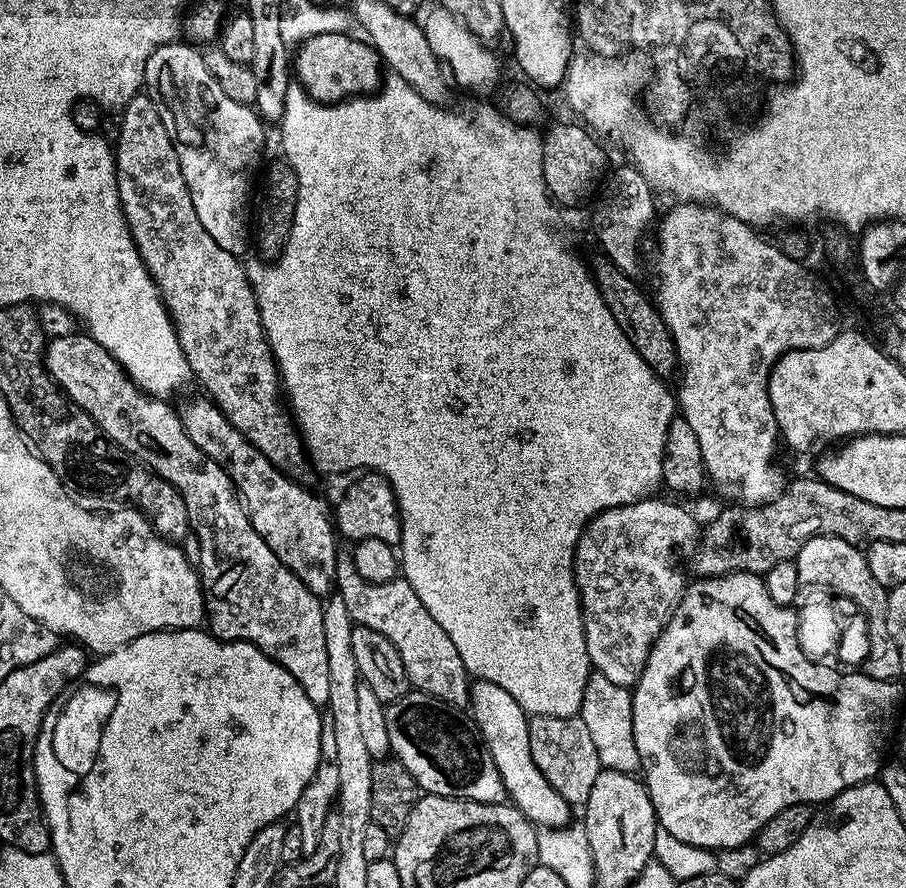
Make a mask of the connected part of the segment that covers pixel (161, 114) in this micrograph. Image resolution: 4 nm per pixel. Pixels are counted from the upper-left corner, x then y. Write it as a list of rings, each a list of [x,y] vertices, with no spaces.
[[[180,43],[160,44],[146,58],[142,88],[154,102],[158,118],[162,118],[162,126],[166,126],[166,134],[170,134],[172,148],[178,154],[178,166],[182,166],[182,178],[190,190],[190,202],[194,202],[194,214],[198,214],[198,222],[202,222],[206,234],[210,234],[222,250],[240,254],[250,244],[250,228],[248,232],[248,216],[244,213],[244,207],[248,204],[252,179],[255,176],[257,179],[261,167],[260,151],[264,148],[266,124],[249,105],[234,102],[234,98],[226,98],[226,94],[222,94],[222,86],[214,82],[214,74],[206,70],[201,49],[196,49],[199,47]]]

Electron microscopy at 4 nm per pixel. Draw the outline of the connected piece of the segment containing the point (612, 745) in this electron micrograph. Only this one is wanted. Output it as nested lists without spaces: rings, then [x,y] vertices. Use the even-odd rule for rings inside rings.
[[[591,673],[583,692],[583,706],[579,717],[588,728],[603,769],[633,774],[641,769],[640,755],[633,736],[632,696],[629,689],[615,686],[605,675]]]

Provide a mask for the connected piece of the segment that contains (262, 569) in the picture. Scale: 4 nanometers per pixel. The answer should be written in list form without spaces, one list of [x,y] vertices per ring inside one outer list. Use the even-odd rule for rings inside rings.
[[[73,334],[70,336],[51,337],[51,339],[47,341],[44,350],[44,370],[50,374],[50,378],[56,383],[56,387],[59,388],[72,403],[77,404],[82,410],[86,410],[86,414],[90,414],[90,418],[94,418],[94,422],[98,425],[103,435],[107,436],[109,440],[114,441],[122,450],[129,452],[135,460],[139,460],[153,476],[162,477],[166,482],[170,482],[170,486],[174,486],[178,490],[178,494],[182,494],[182,498],[186,502],[186,514],[188,515],[188,523],[191,531],[195,532],[201,543],[201,560],[198,567],[198,575],[200,577],[200,586],[204,589],[206,624],[212,635],[218,637],[219,640],[245,640],[246,643],[254,645],[255,648],[262,649],[270,659],[277,660],[277,662],[298,681],[302,686],[302,690],[306,690],[306,694],[312,702],[317,704],[317,706],[327,705],[328,699],[330,698],[330,665],[328,658],[326,658],[326,637],[322,631],[322,610],[324,606],[321,597],[314,595],[313,592],[276,557],[274,550],[270,550],[270,546],[266,546],[266,542],[262,542],[258,530],[254,530],[248,513],[244,511],[240,497],[236,495],[236,488],[232,484],[232,479],[224,473],[222,466],[218,466],[218,462],[214,462],[206,454],[202,454],[202,450],[198,450],[198,446],[194,446],[194,442],[190,442],[190,438],[184,429],[183,419],[181,419],[177,413],[175,416],[175,414],[164,405],[167,403],[165,403],[163,399],[149,396],[146,392],[141,392],[140,387],[137,386],[128,376],[127,372],[120,367],[117,360],[114,359],[101,344],[94,342],[90,335]]]

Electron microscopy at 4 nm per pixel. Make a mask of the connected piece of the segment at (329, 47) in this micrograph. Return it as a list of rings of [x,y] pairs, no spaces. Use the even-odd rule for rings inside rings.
[[[335,32],[318,34],[311,36],[309,40],[299,41],[297,48],[300,49],[294,52],[294,76],[300,87],[320,104],[339,104],[342,100],[363,98],[375,92],[382,83],[382,61],[371,44],[360,40],[355,40],[348,32]]]

